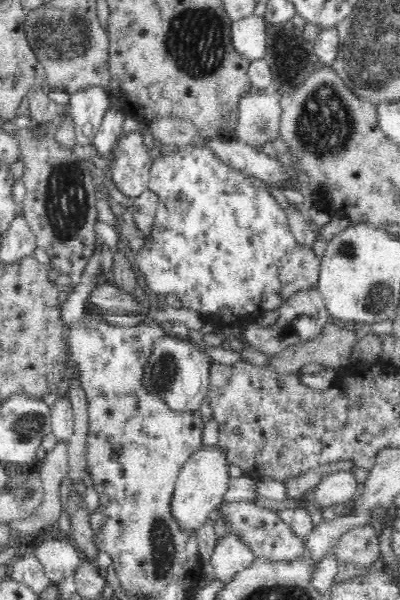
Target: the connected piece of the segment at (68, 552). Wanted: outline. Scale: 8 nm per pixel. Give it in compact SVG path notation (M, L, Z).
M61 540L43 542L35 548L35 552L34 550L30 551L39 560L45 575L49 577L52 584L58 584L63 578L73 576L77 566L84 561L74 546L71 546L69 542L61 542Z

